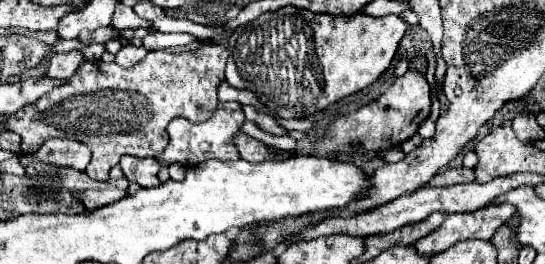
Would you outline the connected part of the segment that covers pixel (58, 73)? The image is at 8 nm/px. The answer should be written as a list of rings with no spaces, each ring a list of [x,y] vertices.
[[[77,51],[53,55],[51,61],[49,61],[49,67],[47,67],[47,71],[45,71],[43,75],[49,77],[49,79],[59,79],[59,81],[69,79],[69,77],[75,73],[77,65],[81,65],[83,61],[85,61],[83,55],[77,53]]]

